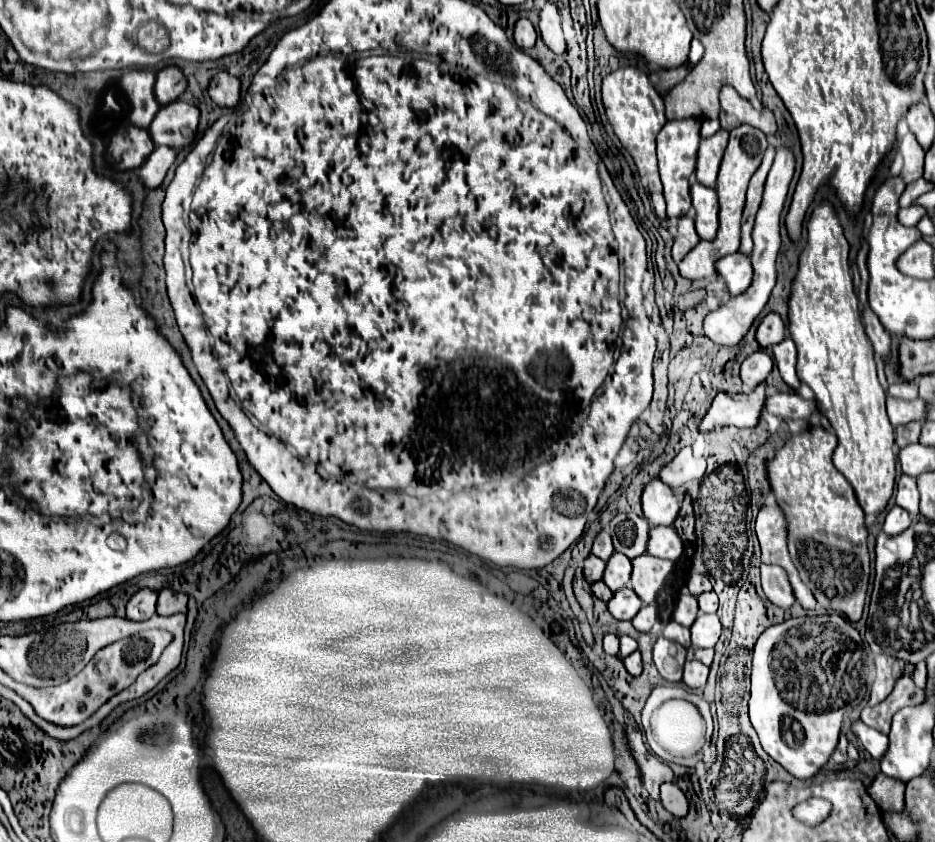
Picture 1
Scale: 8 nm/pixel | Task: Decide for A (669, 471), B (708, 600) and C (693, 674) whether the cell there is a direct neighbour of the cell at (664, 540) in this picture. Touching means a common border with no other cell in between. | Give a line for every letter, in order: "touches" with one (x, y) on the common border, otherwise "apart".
A: apart
B: apart
C: apart

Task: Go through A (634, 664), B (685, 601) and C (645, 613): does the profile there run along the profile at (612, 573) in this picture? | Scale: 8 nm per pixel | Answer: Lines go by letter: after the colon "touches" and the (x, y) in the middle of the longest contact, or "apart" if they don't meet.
A: apart
B: apart
C: apart

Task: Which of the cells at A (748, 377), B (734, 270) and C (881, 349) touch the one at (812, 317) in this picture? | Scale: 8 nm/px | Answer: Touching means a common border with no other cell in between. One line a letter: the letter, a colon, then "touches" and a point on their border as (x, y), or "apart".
A: apart
B: apart
C: touches (867, 336)

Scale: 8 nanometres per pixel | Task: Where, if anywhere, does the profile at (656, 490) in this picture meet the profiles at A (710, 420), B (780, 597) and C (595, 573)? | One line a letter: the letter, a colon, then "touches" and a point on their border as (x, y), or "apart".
A: apart
B: apart
C: apart

